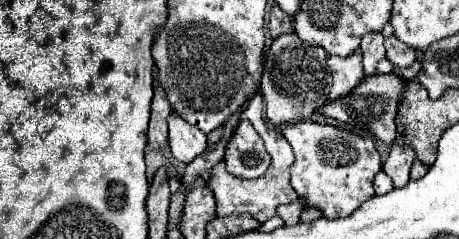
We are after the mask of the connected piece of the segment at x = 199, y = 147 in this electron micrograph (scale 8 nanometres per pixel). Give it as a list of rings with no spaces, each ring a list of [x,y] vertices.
[[[169,115],[169,149],[177,161],[189,165],[207,151],[207,135],[181,117]]]

